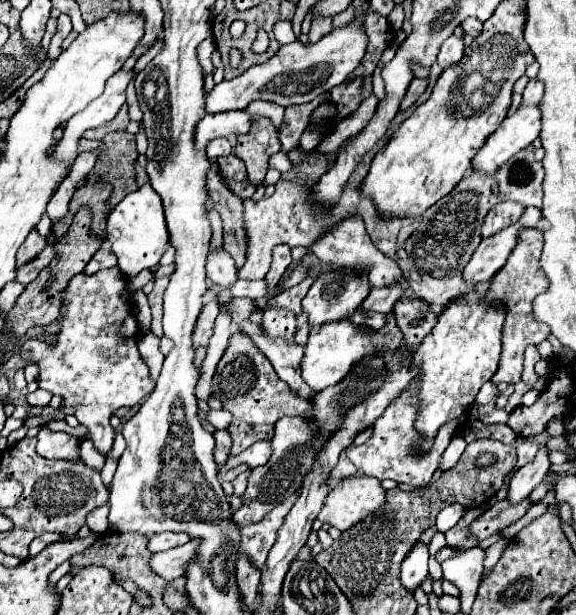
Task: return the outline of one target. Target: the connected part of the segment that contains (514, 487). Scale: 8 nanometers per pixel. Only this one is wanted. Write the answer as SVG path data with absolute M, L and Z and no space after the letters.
M540 448L538 454L536 454L536 458L534 458L530 464L522 466L522 468L514 474L514 478L512 478L510 486L508 486L508 496L506 496L506 500L508 500L510 504L520 504L522 500L526 500L526 498L532 494L532 490L542 484L542 478L544 478L544 474L548 472L548 468L550 468L548 450L546 450L546 448Z

